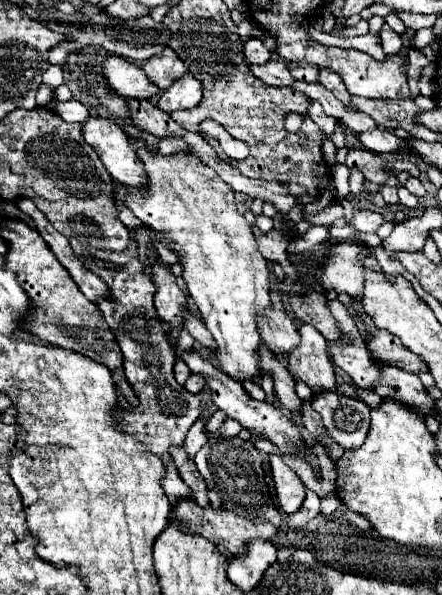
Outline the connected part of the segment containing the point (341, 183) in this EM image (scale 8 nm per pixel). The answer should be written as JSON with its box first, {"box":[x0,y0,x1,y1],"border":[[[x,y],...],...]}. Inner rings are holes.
{"box":[332,164,350,204],"border":[[[336,164],[334,166],[332,178],[336,182],[336,198],[332,200],[332,204],[340,204],[342,200],[349,196],[349,176],[350,169],[344,164]]]}

